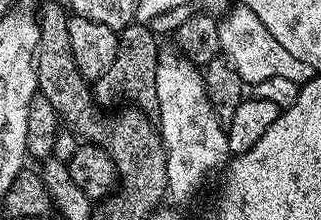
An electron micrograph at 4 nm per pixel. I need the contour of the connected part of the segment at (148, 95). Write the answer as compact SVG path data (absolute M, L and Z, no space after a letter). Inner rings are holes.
M133 23L127 25L125 29L119 30L118 55L114 55L114 63L110 63L110 71L102 75L94 83L94 96L96 104L101 107L120 107L127 103L129 106L141 109L143 113L156 115L159 111L158 92L155 87L155 73L162 60L160 45L156 42L156 37L151 33L149 26L144 23Z

